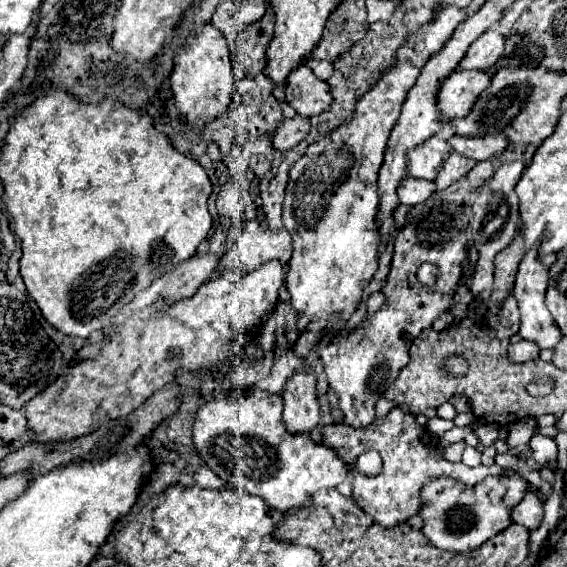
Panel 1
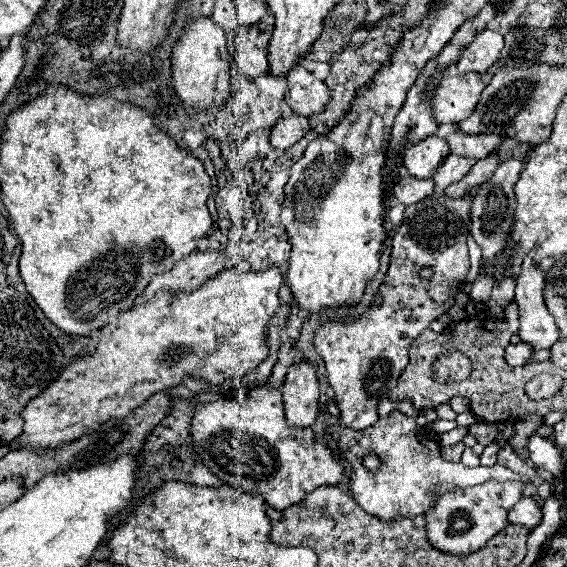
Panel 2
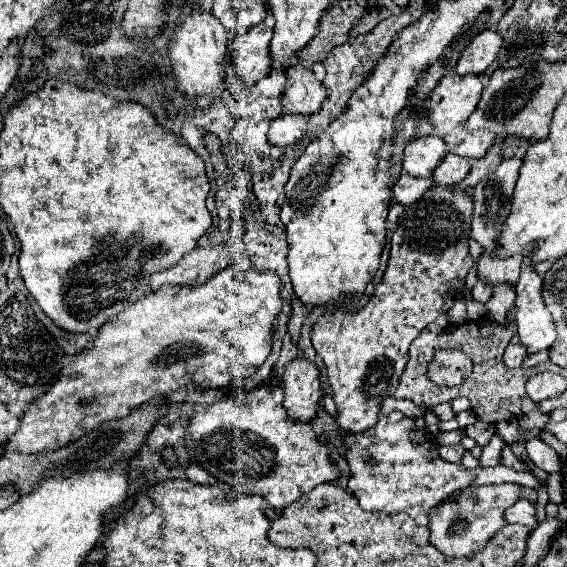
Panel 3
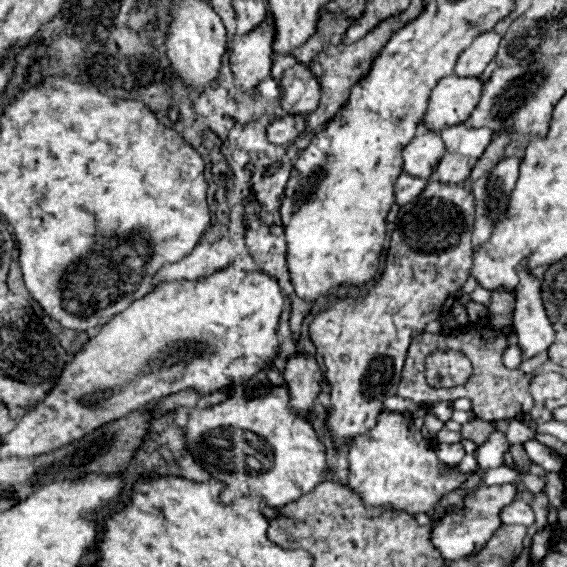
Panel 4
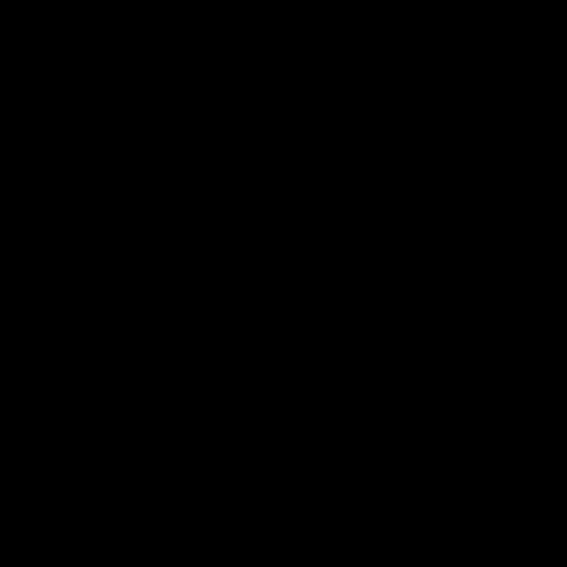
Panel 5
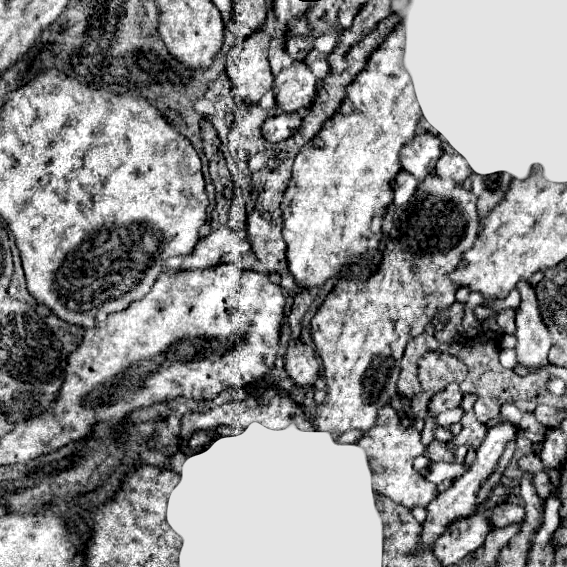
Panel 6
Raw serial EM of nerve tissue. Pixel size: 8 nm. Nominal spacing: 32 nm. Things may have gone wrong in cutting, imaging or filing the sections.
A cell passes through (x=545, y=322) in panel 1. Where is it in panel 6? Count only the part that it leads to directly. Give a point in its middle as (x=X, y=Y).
(x=533, y=341)

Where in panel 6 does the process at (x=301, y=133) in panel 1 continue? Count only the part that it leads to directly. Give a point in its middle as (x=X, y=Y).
(x=275, y=129)

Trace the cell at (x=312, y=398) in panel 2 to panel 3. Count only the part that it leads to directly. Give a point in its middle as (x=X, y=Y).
(x=303, y=391)

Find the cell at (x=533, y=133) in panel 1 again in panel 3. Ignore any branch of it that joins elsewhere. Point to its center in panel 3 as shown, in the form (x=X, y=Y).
(x=518, y=102)

